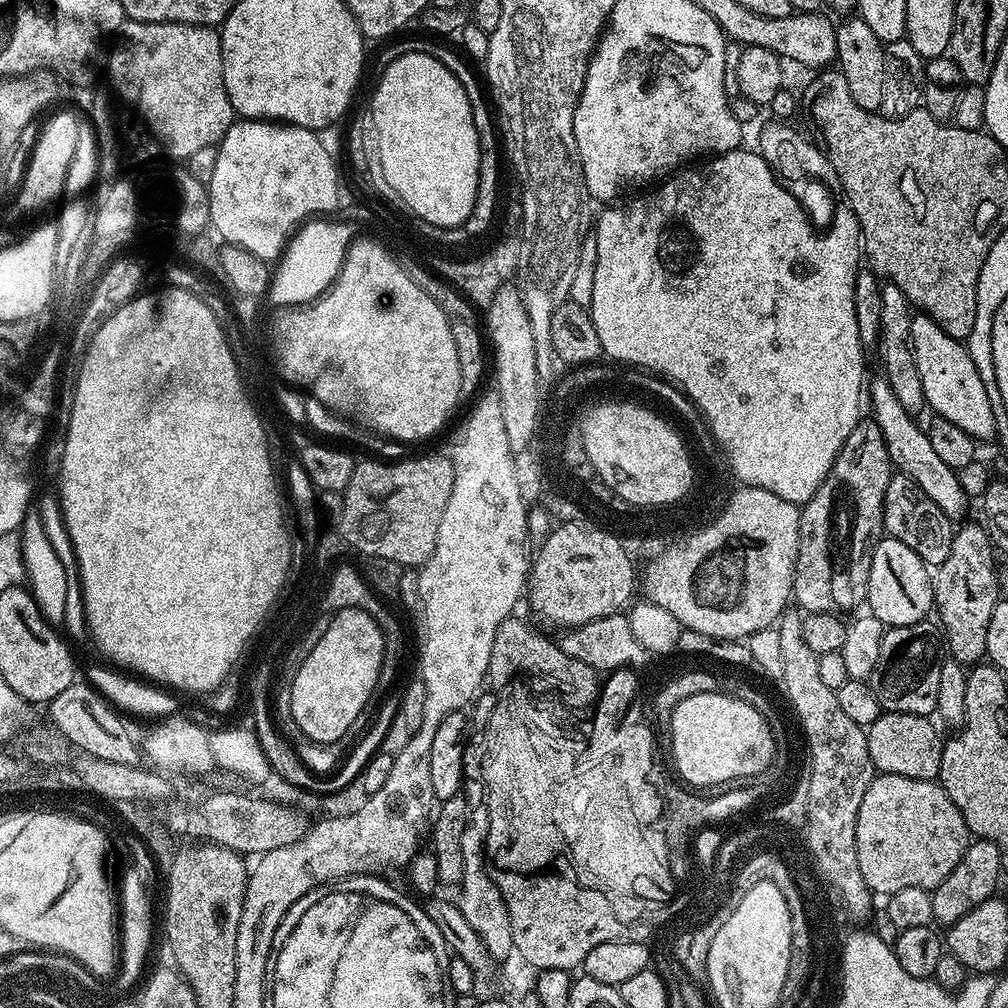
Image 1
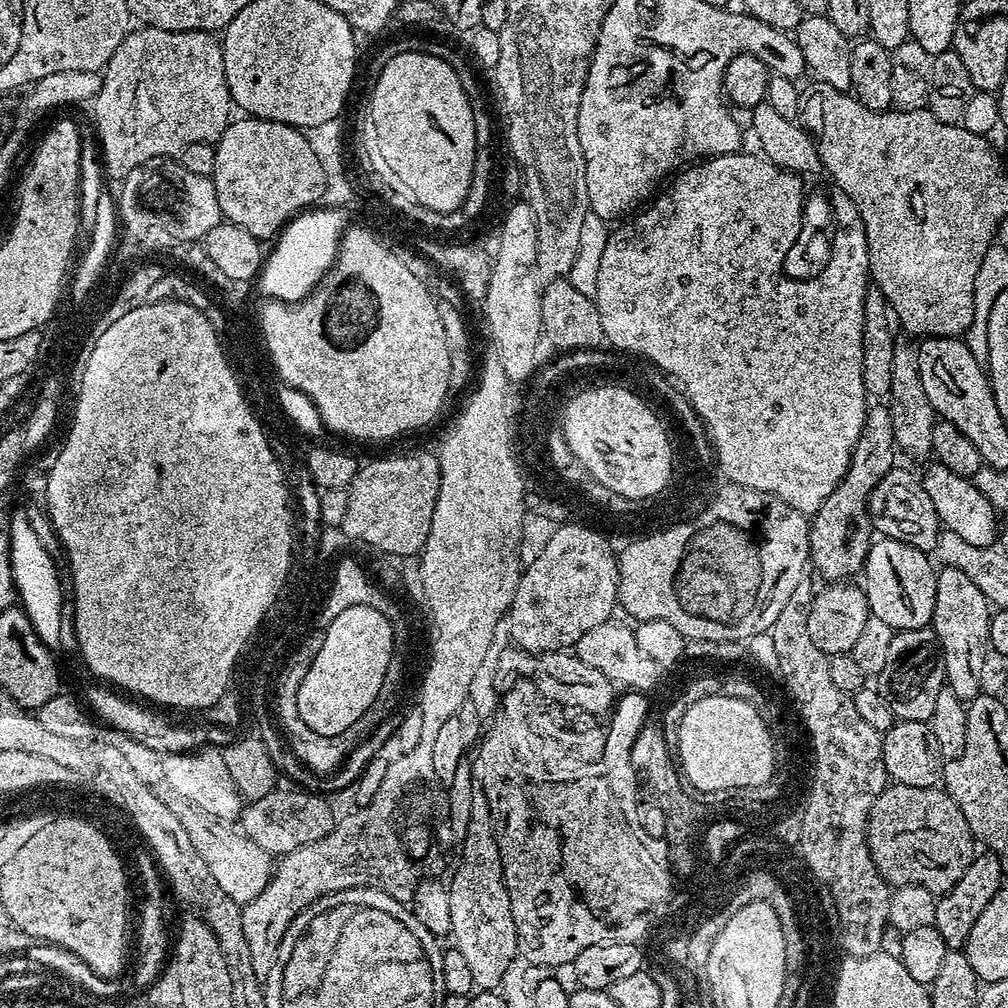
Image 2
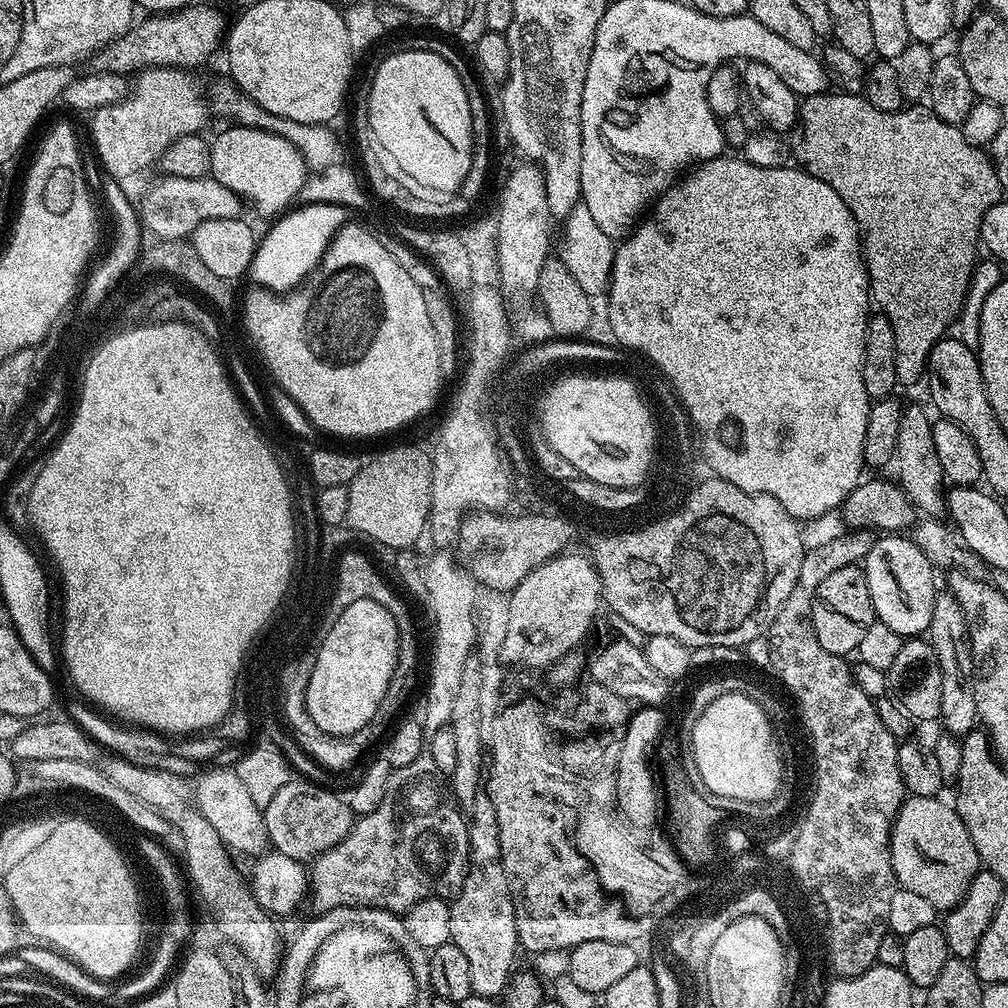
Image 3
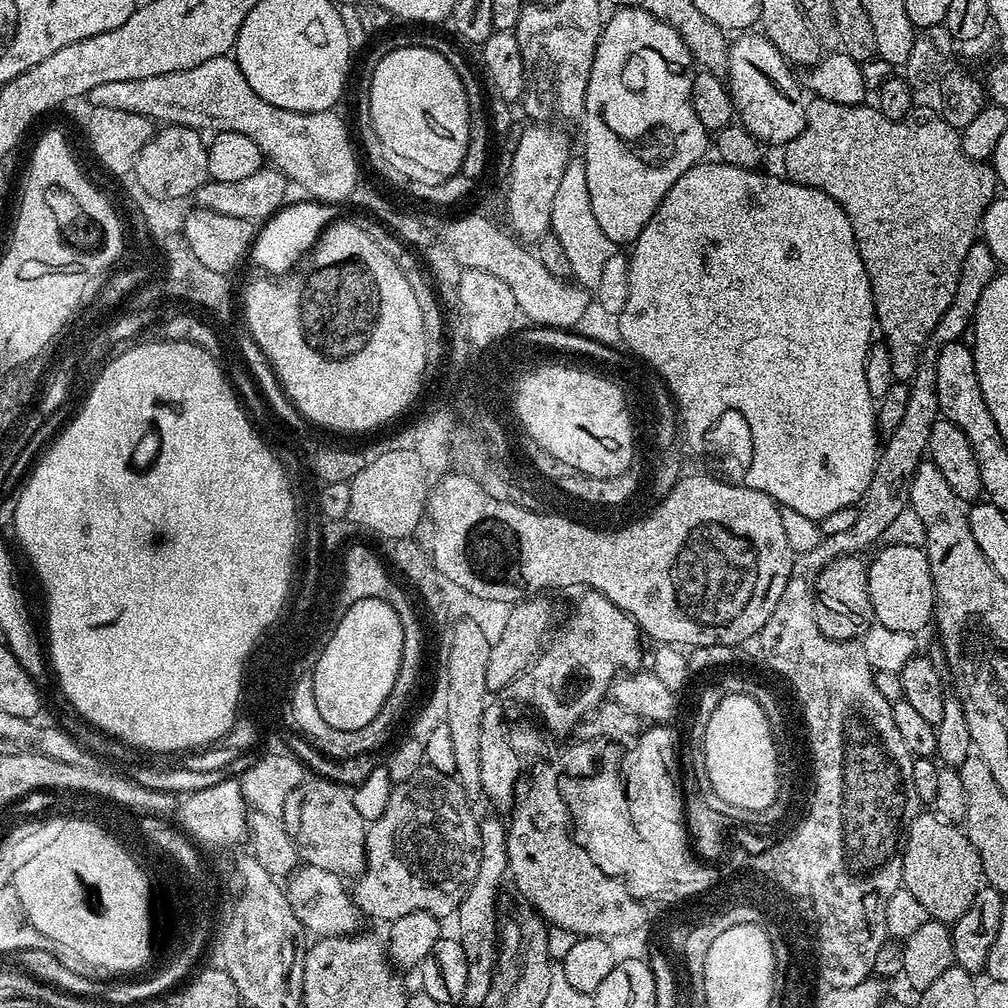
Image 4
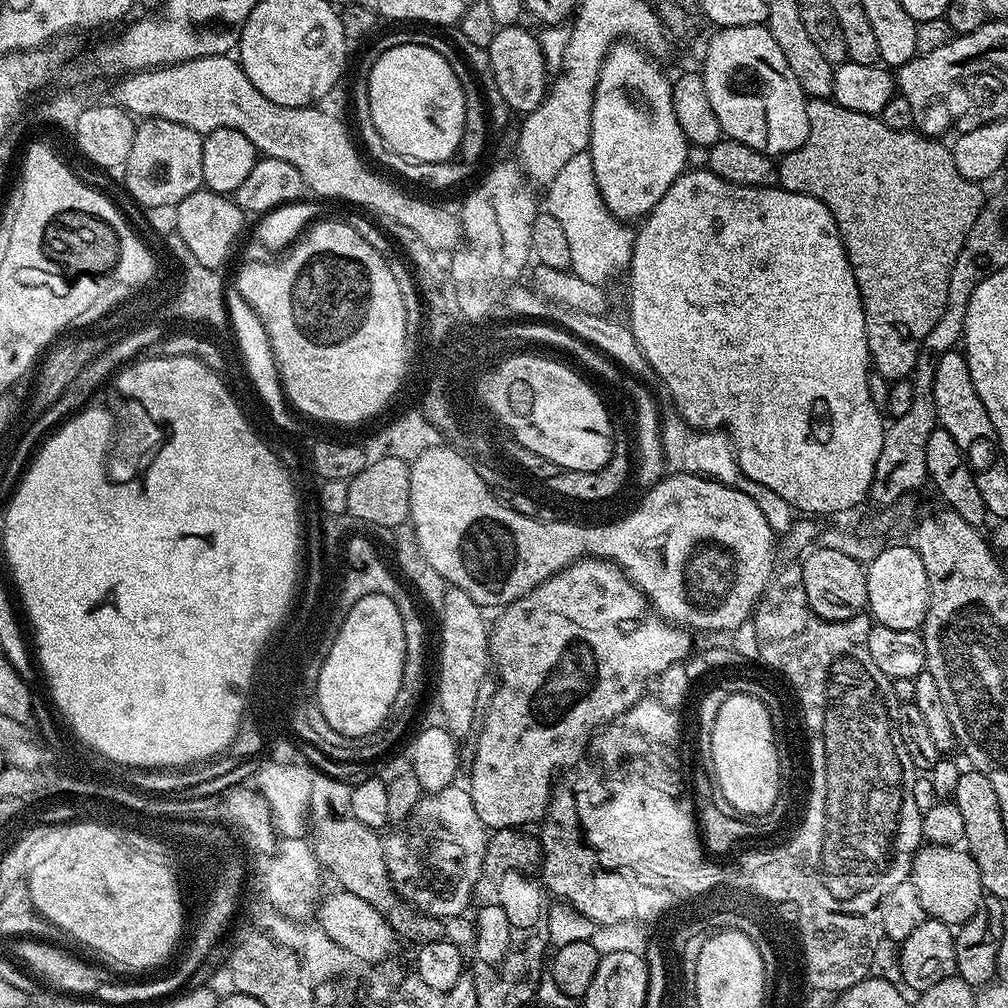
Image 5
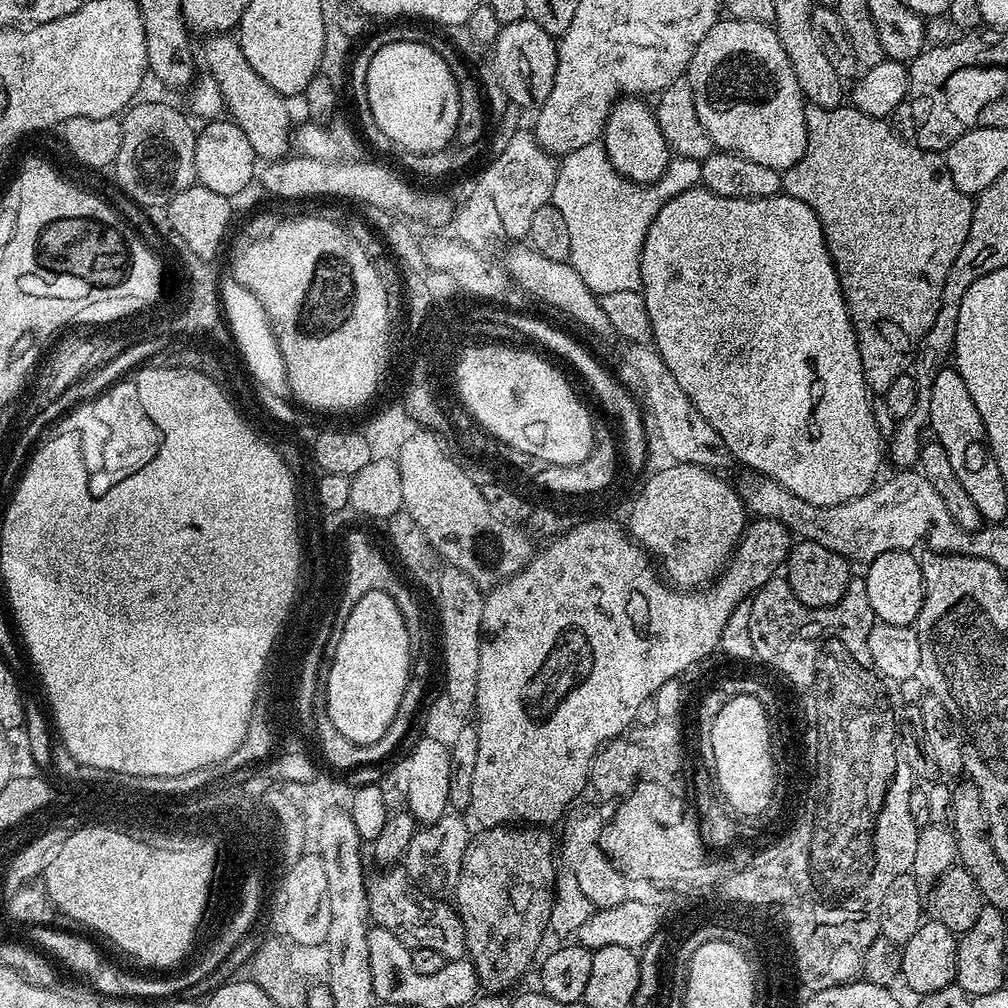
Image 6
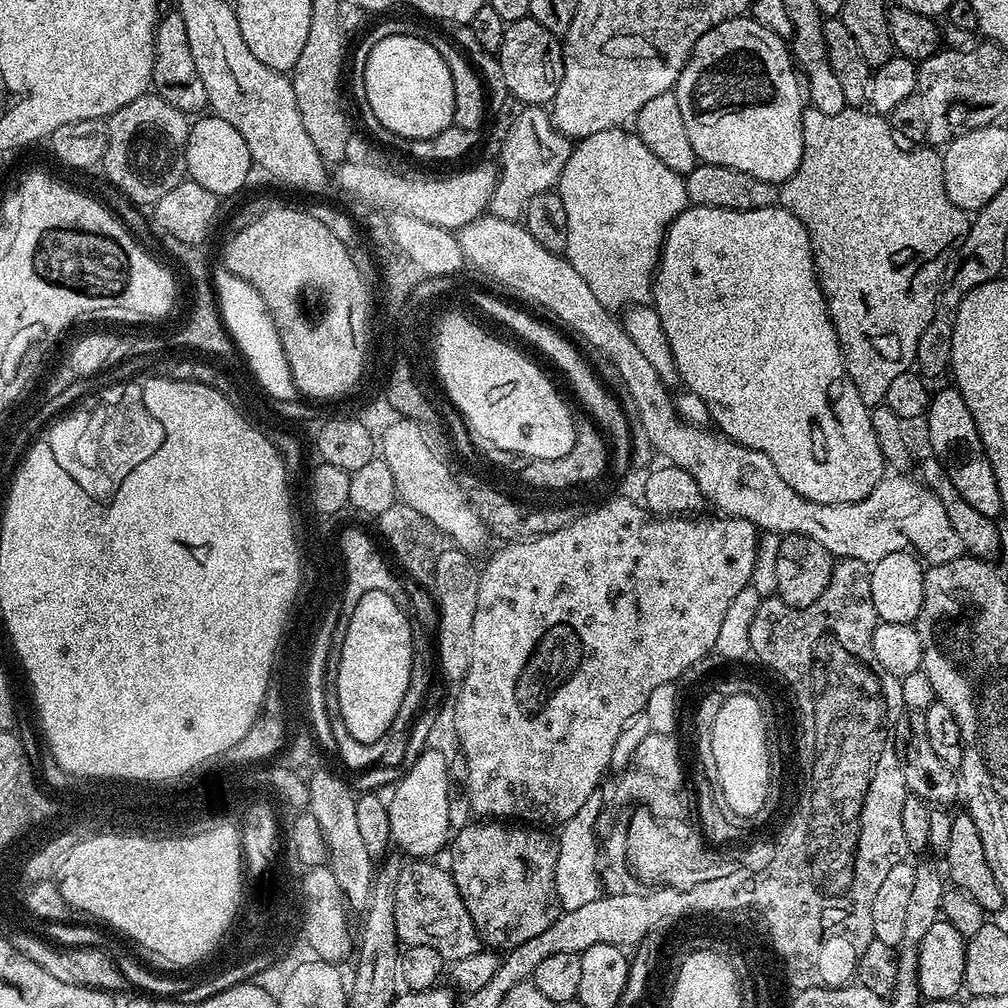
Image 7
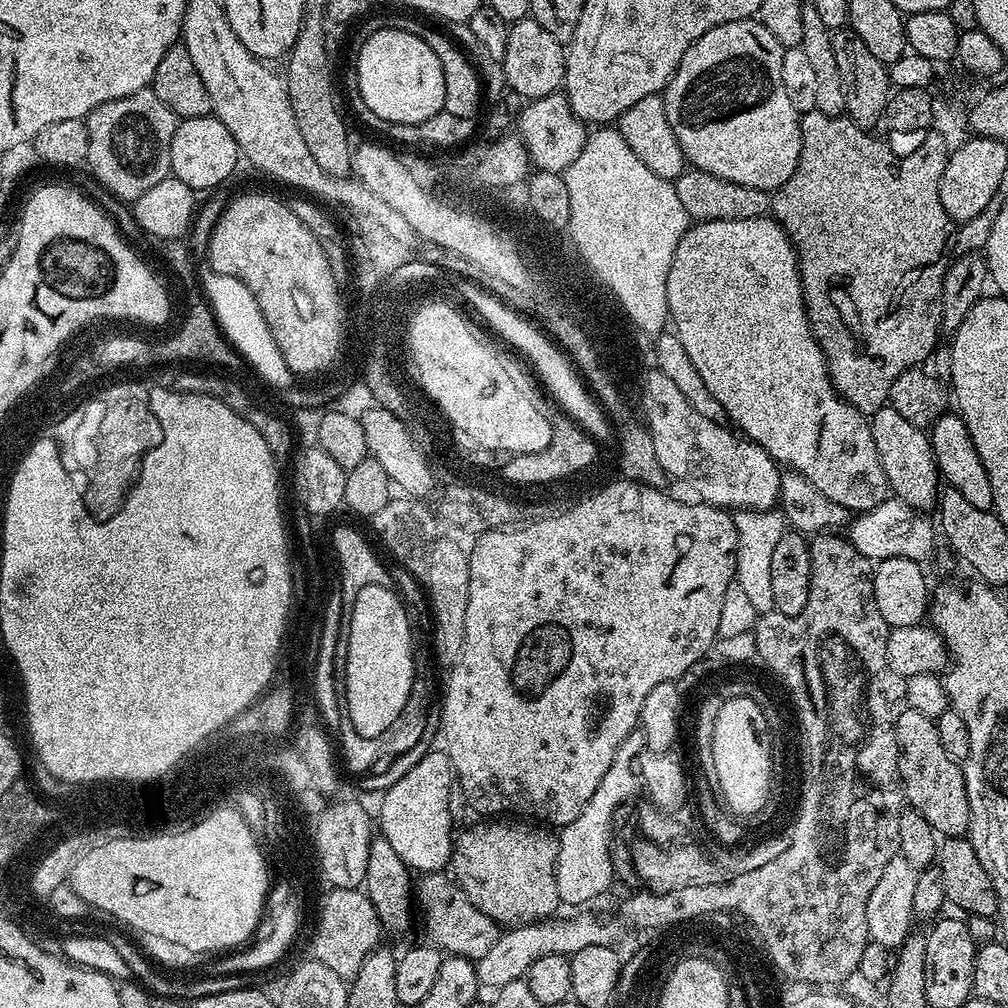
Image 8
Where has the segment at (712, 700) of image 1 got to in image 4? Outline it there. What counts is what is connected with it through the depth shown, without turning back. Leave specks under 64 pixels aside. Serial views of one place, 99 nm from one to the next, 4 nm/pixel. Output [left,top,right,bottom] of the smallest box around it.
[702,695,778,811]

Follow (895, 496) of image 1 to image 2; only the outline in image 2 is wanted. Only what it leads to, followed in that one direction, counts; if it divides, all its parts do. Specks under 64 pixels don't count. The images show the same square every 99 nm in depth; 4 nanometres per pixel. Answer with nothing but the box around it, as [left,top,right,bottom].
[868,466,942,554]

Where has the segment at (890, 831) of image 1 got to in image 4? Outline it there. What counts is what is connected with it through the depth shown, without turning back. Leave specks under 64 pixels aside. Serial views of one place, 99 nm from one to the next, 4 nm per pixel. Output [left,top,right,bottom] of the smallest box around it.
[902,810,984,926]

